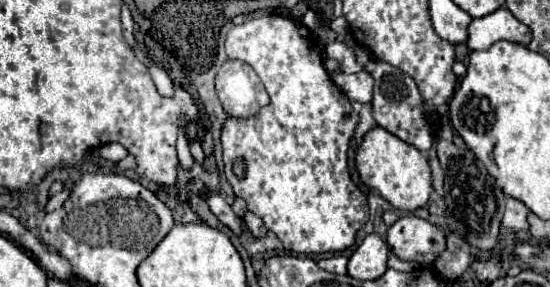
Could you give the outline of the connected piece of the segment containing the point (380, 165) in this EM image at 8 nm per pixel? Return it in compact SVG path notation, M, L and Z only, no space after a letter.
M374 126L366 132L362 142L356 148L356 168L360 180L386 198L394 208L412 212L424 206L432 194L432 178L428 158L412 144L400 140L388 130Z

